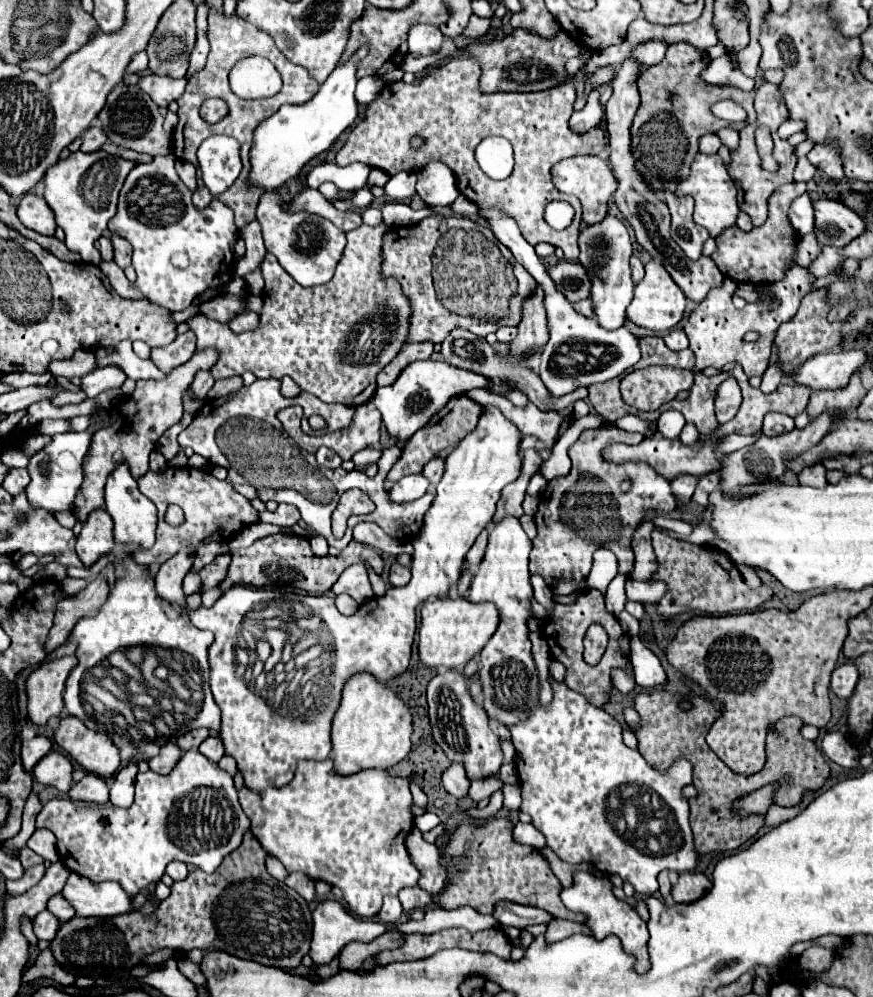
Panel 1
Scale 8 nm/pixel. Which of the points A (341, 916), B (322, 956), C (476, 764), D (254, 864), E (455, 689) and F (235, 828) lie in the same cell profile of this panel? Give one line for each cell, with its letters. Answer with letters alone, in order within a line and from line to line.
A B
C E
D
F

